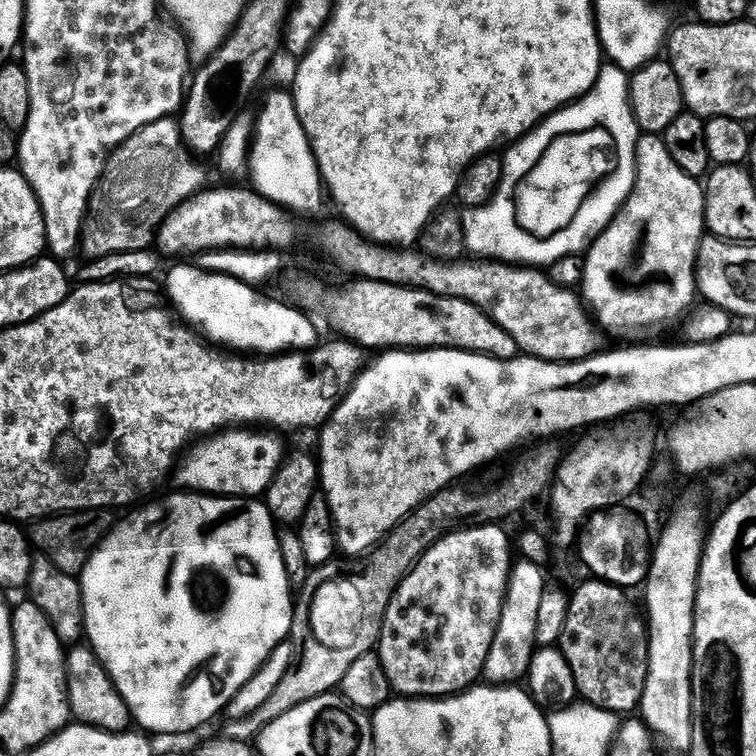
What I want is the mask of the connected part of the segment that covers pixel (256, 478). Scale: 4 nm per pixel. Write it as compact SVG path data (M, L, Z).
M228 430L197 443L191 449L192 457L180 472L181 482L188 487L185 489L196 494L229 498L256 498L267 493L286 451L274 437L263 436L260 432L263 431Z

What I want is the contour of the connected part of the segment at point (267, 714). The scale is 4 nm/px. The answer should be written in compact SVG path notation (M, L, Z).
M295 619L292 624L290 633L291 639L296 640L300 644L304 644L304 652L302 658L287 671L283 676L280 684L276 686L276 690L272 692L272 696L266 699L258 709L254 710L250 715L244 718L236 718L227 721L226 732L227 739L232 740L247 740L255 739L261 729L265 728L276 717L281 717L282 714L294 706L300 705L310 698L324 696L325 693L333 691L338 685L343 683L345 674L358 656L366 653L364 644L360 644L360 640L355 640L353 646L348 651L336 651L320 644L314 637L307 619Z

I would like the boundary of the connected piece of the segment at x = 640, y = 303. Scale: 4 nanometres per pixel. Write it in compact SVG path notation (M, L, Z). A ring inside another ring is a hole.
M641 135L636 142L634 190L620 211L612 217L605 232L592 241L586 252L582 296L595 323L605 333L617 332L620 336L674 323L688 307L691 309L697 303L696 259L700 254L700 241L705 235L704 188L701 181L686 174L686 170L670 158L663 135Z

